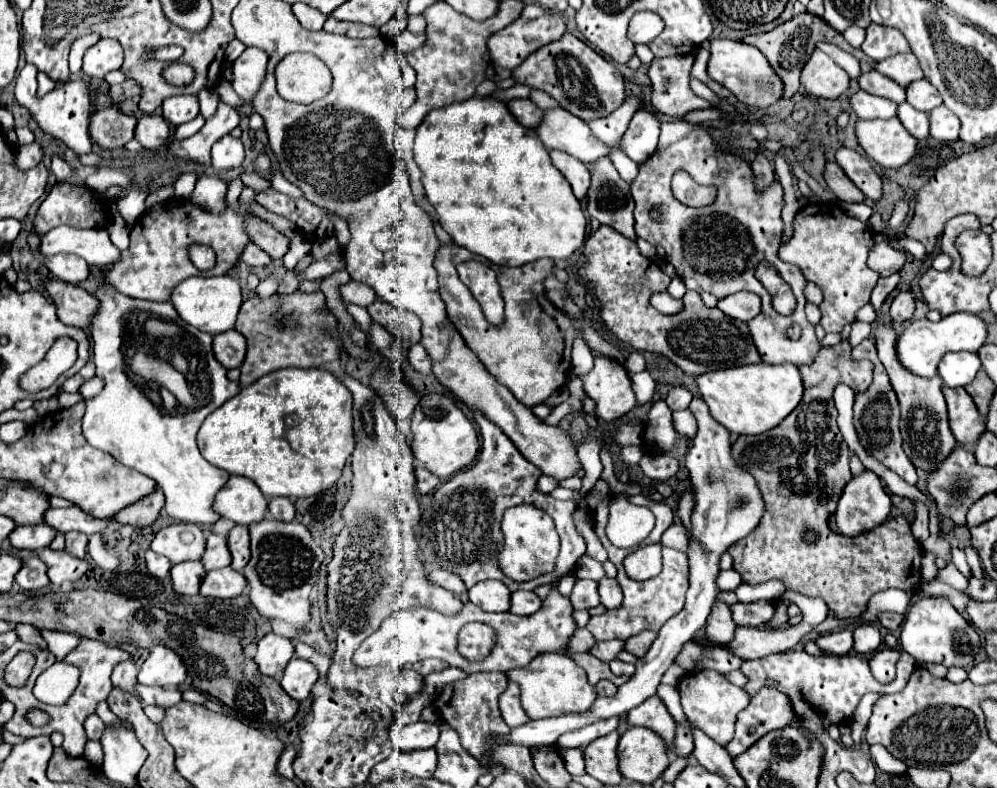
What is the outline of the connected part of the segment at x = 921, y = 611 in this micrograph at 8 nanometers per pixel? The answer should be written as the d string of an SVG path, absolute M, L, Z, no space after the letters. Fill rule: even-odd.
M915 598L901 624L901 646L917 662L943 664L947 668L965 668L981 650L979 632L951 606L947 598Z

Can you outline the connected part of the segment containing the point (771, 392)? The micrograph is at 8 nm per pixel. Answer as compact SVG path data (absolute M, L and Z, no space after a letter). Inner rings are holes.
M749 364L727 370L713 370L693 378L697 392L711 410L711 416L735 434L763 434L787 418L801 402L803 382L793 364Z

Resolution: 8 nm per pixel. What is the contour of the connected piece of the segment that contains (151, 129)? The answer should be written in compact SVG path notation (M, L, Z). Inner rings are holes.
M155 114L137 118L135 140L139 140L145 150L155 150L163 146L167 138L169 138L169 124L165 122L165 118L155 116Z

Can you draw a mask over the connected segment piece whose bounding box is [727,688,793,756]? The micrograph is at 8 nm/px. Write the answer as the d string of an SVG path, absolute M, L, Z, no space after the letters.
M763 688L759 694L751 698L749 706L737 714L735 736L727 746L729 754L737 756L745 752L761 736L787 726L791 716L793 716L793 710L785 694Z

